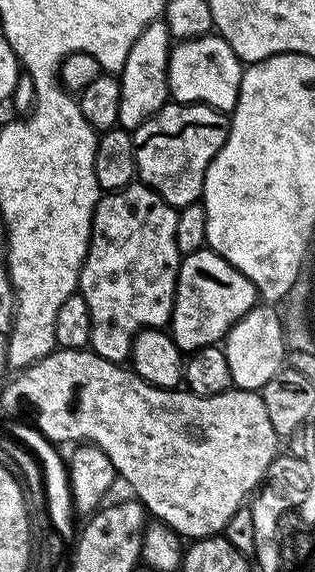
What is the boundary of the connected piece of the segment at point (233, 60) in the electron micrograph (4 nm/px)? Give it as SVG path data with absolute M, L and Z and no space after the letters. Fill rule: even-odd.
M212 32L184 42L176 41L171 47L167 69L167 89L176 102L189 102L212 106L214 110L230 112L237 104L241 76L245 66L229 48L224 38Z

